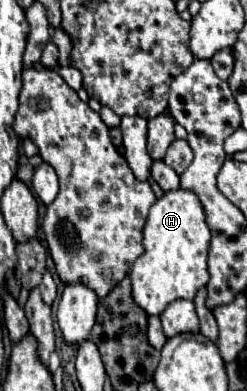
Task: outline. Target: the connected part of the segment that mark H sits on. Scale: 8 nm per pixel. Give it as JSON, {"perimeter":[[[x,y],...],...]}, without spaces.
{"perimeter":[[[190,190],[164,192],[162,198],[150,208],[144,226],[144,254],[132,264],[132,298],[148,314],[160,316],[164,308],[182,298],[192,300],[200,288],[208,282],[206,258],[208,258],[210,228],[204,220],[204,210],[198,196]]]}

